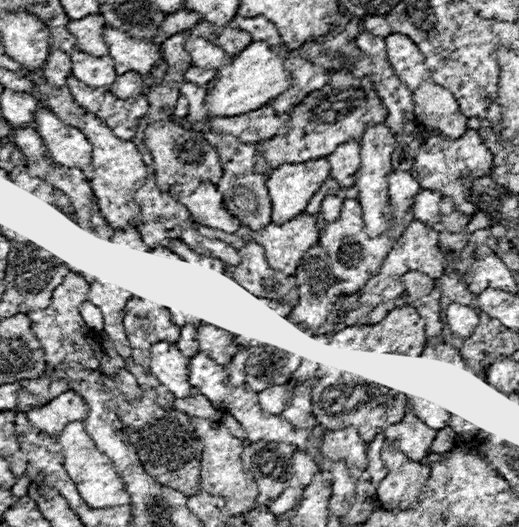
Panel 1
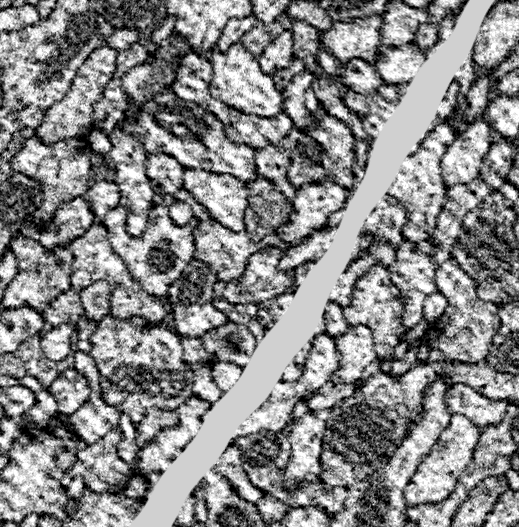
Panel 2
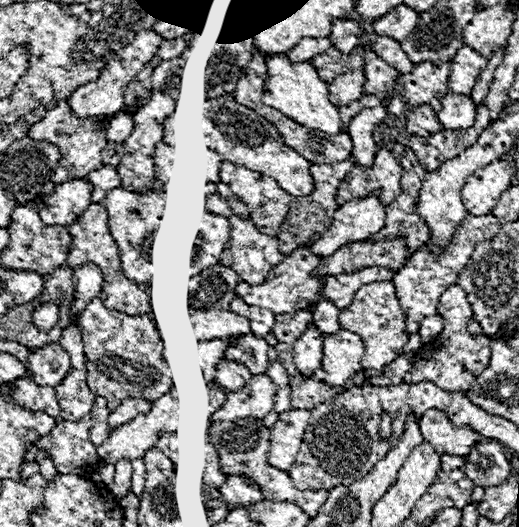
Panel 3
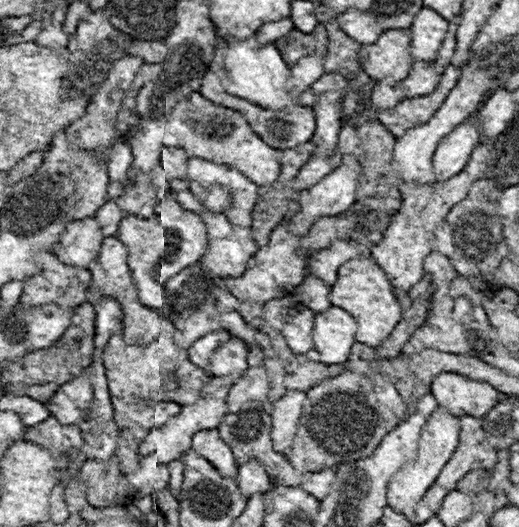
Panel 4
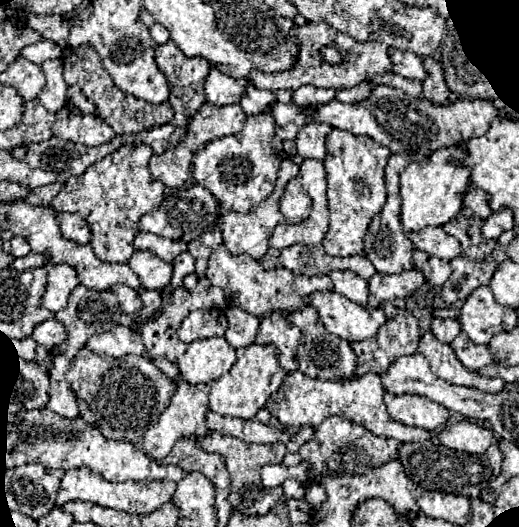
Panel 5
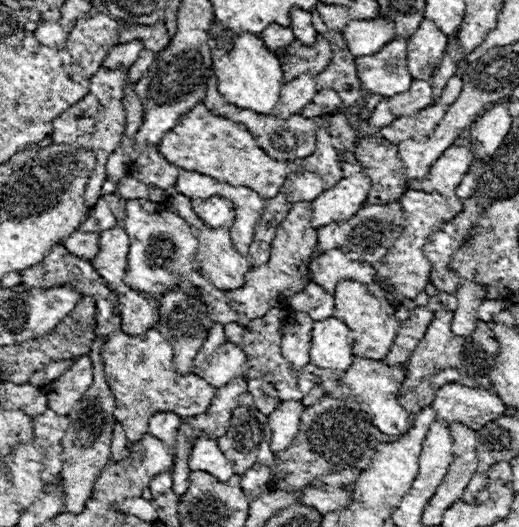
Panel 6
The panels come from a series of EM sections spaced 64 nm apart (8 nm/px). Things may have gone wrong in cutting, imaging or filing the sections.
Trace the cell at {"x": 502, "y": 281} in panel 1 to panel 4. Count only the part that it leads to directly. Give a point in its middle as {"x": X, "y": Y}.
{"x": 56, "y": 283}

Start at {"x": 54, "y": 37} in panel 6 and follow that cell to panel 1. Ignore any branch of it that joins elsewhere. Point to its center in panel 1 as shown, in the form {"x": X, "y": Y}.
{"x": 492, "y": 2}

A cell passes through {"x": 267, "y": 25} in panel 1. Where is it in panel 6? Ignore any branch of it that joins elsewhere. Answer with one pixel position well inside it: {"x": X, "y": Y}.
{"x": 276, "y": 37}

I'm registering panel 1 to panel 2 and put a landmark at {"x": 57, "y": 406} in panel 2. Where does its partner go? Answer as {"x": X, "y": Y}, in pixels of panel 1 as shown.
{"x": 447, "y": 422}

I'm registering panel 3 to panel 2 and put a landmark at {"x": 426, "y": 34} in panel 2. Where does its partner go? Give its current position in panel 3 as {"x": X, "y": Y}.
{"x": 486, "y": 80}

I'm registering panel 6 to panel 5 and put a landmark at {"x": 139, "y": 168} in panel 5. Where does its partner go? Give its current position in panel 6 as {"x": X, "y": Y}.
{"x": 129, "y": 344}

